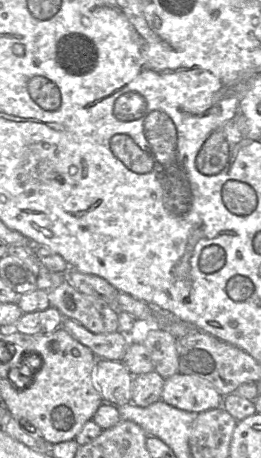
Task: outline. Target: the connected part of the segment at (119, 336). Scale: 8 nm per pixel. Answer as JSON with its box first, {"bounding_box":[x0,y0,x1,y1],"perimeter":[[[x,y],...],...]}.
{"bounding_box":[61,318,131,361],"perimeter":[[[64,318],[61,327],[74,339],[87,346],[97,359],[122,361],[131,342],[131,336],[120,331],[93,333],[73,319]]]}

